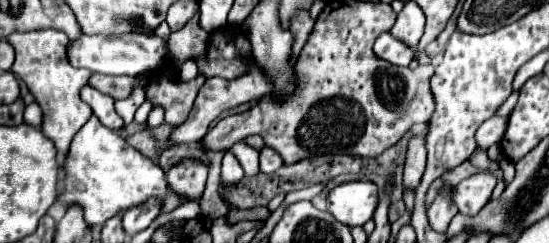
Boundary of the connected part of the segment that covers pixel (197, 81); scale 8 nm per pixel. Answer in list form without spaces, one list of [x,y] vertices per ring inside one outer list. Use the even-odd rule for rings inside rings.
[[[155,68],[149,72],[145,84],[145,98],[153,104],[153,108],[161,106],[165,110],[167,124],[179,126],[187,120],[197,92],[205,82],[205,76],[199,74],[189,82],[181,82],[173,76],[163,78],[163,70],[165,68]]]

